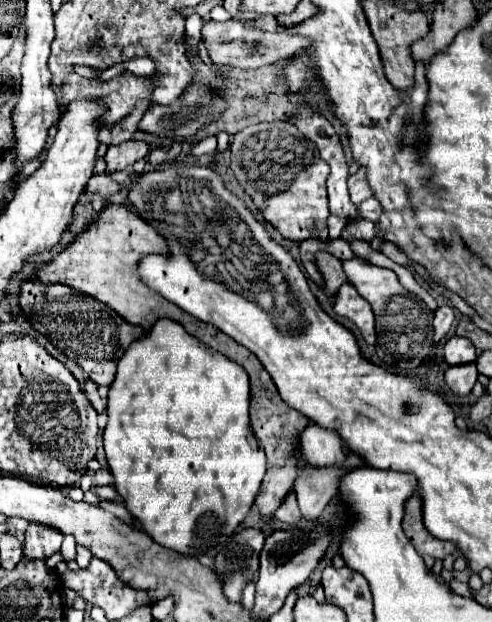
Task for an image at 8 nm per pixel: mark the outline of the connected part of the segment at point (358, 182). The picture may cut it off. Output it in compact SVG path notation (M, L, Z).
M366 168L358 170L354 176L348 178L348 192L350 192L350 200L358 206L360 202L364 202L366 198L372 196L372 190L368 188L366 182Z

